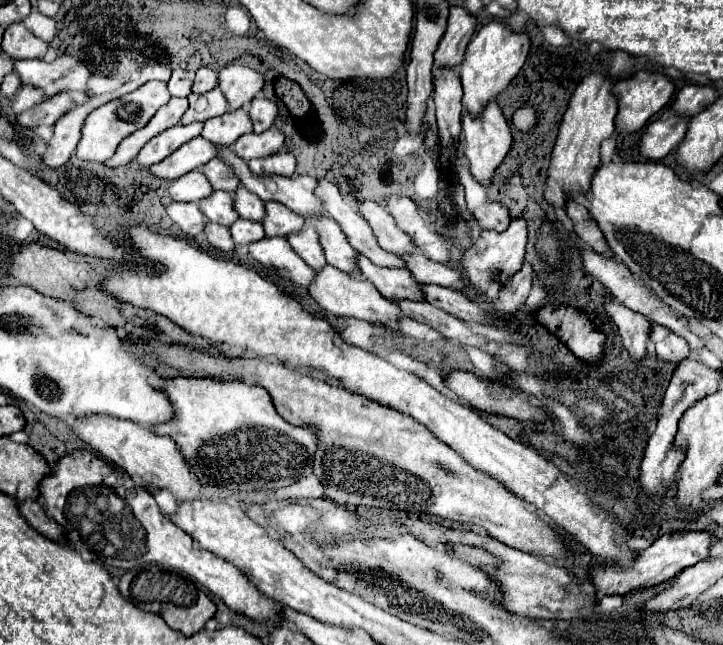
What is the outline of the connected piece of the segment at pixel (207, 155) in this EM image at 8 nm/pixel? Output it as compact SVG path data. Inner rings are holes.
M202 136L186 142L176 152L172 152L168 158L164 158L158 164L152 164L148 170L164 180L174 180L178 176L184 176L186 172L204 166L208 160L216 156L216 144L204 140Z

